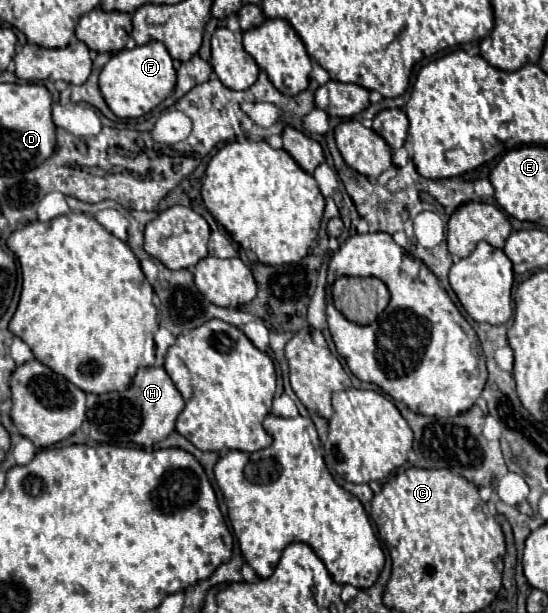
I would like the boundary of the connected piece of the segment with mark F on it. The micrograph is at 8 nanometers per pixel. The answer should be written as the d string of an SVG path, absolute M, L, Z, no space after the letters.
M150 41L146 45L114 53L100 73L100 91L112 113L120 119L146 115L174 91L174 85L176 69L168 49L160 41Z

